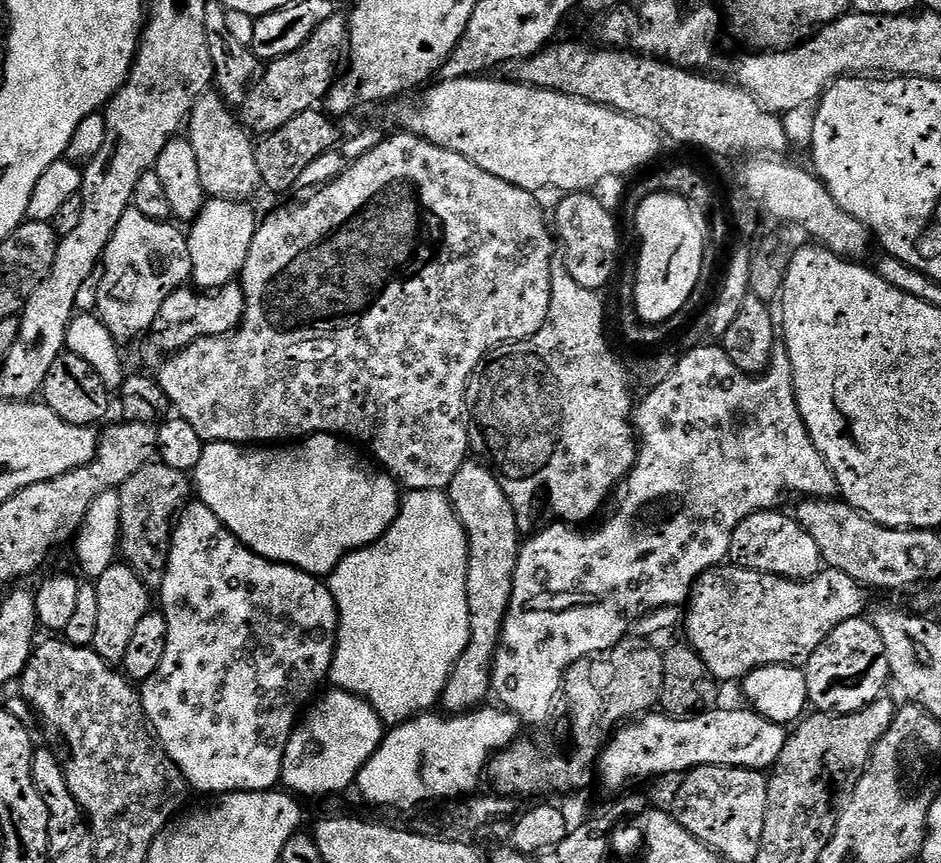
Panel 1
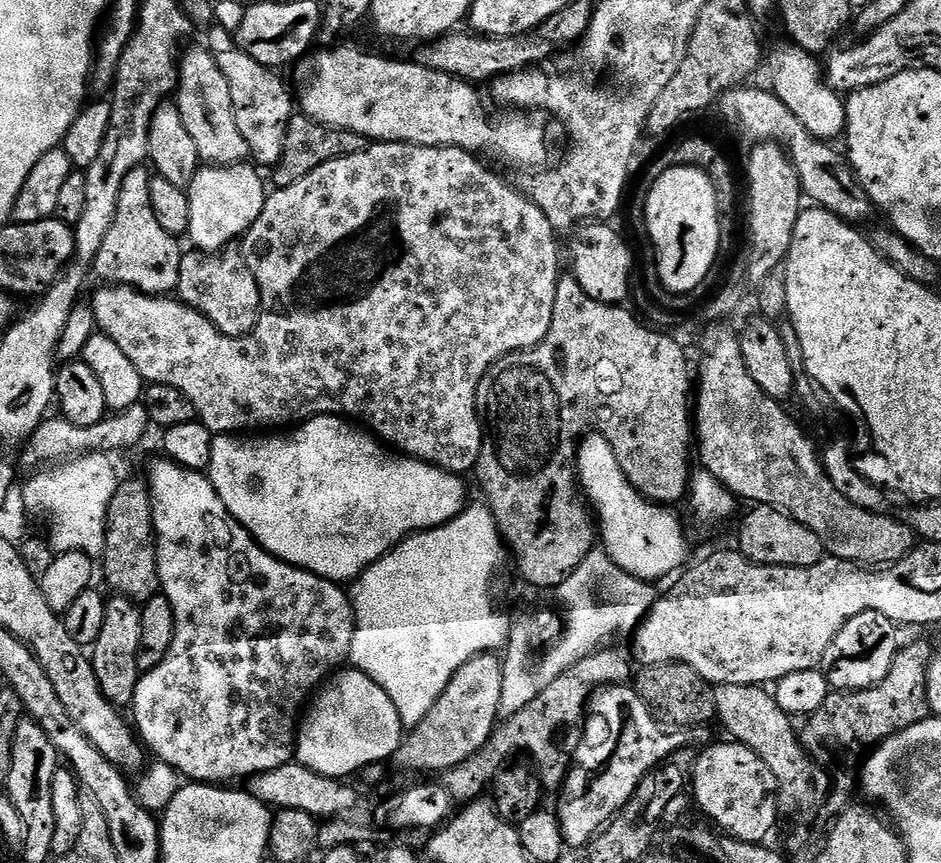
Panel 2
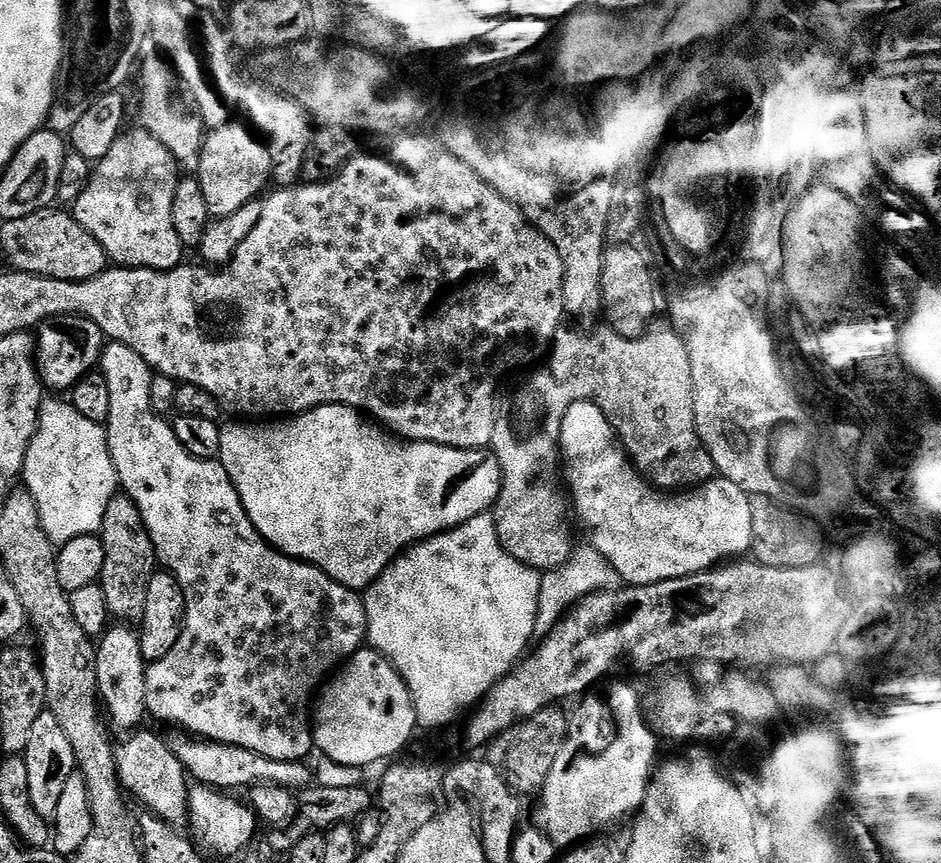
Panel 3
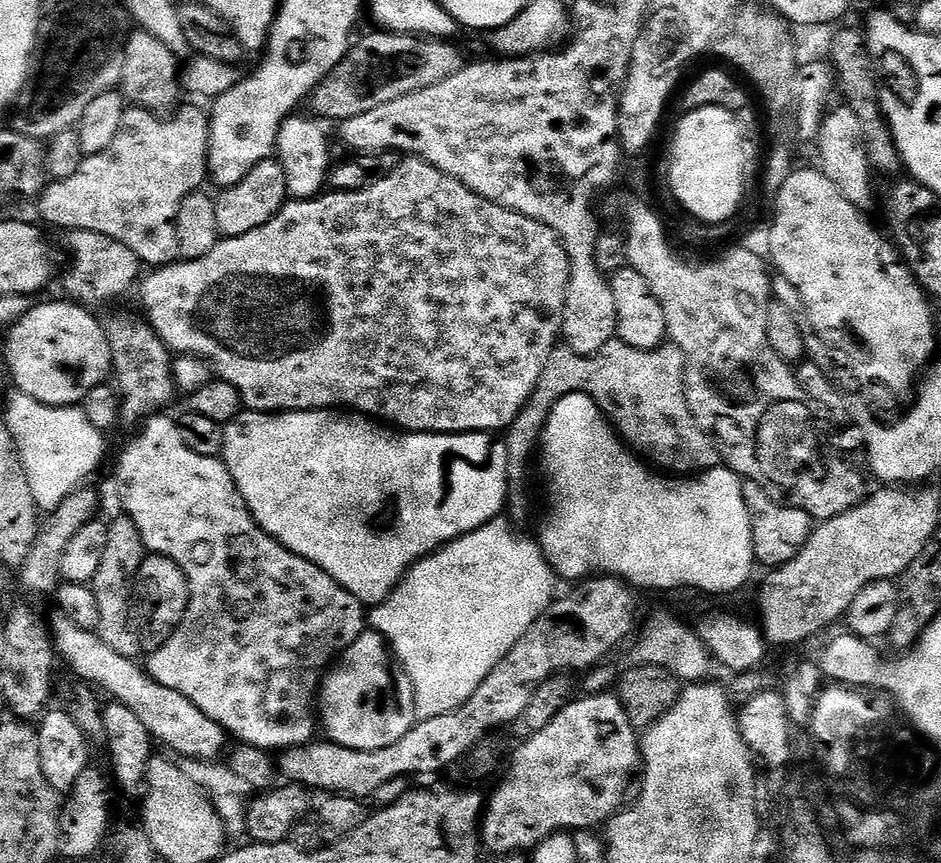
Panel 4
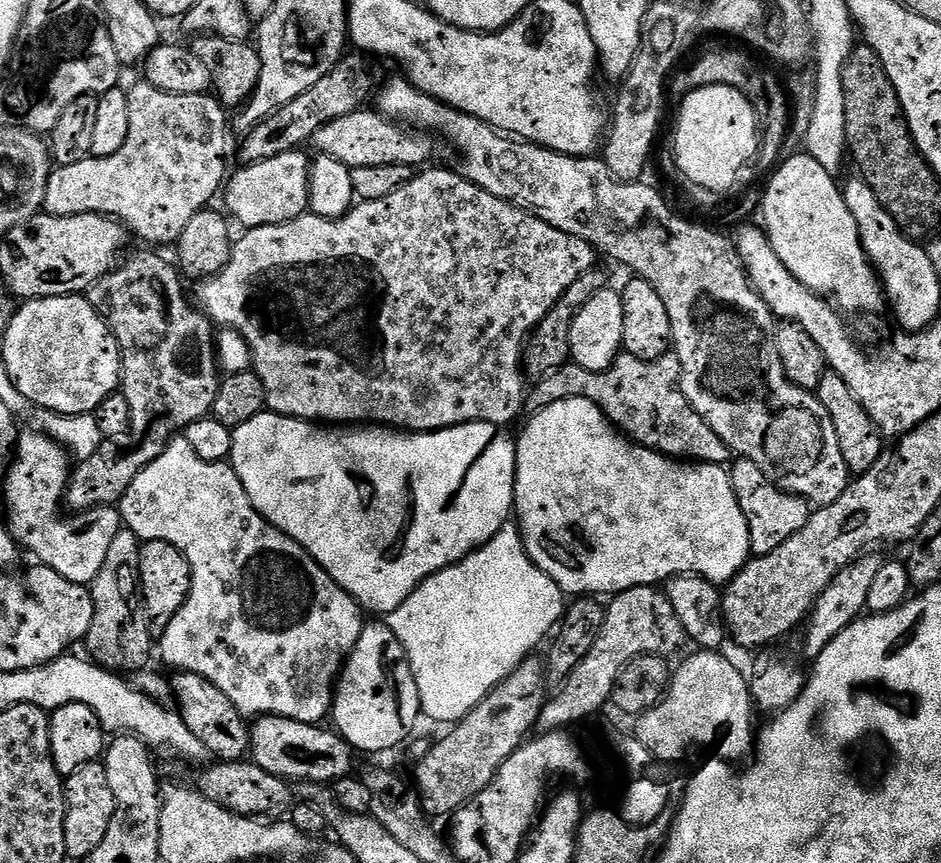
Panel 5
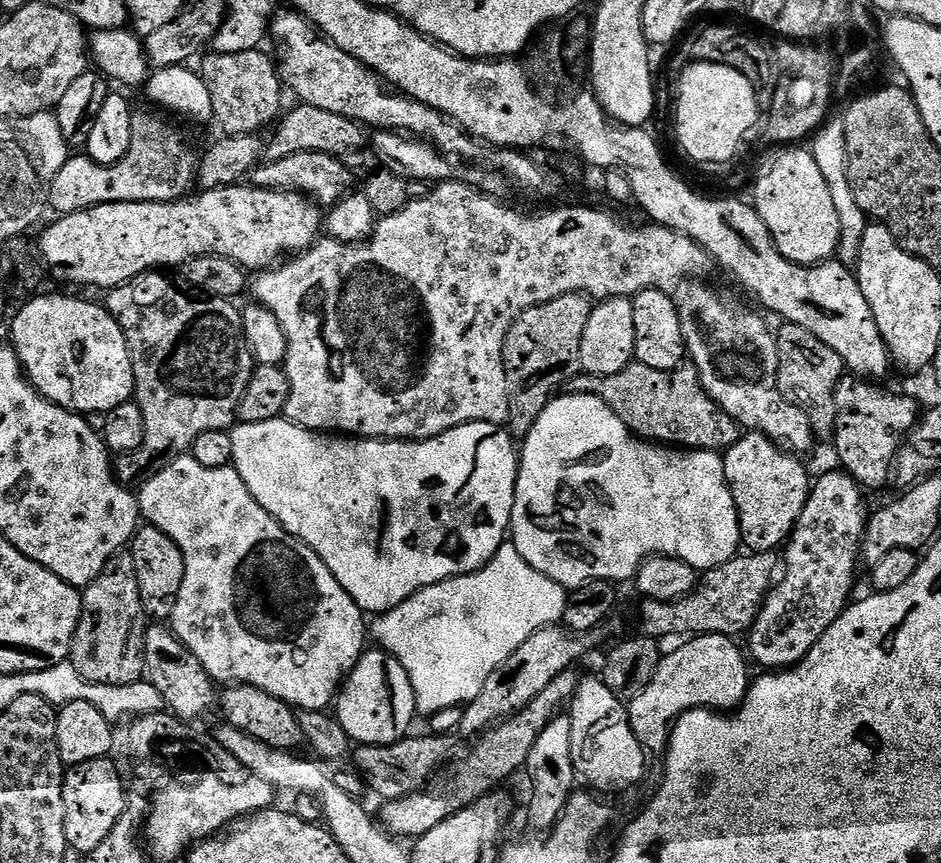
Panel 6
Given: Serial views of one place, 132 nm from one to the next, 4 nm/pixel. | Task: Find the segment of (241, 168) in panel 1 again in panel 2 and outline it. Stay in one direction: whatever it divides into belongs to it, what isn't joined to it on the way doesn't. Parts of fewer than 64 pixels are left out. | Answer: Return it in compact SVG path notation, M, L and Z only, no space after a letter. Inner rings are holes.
M207 47L192 48L189 52L187 49L181 55L180 82L174 93L174 103L205 165L238 164L249 159L246 140L238 134L238 122L234 122L230 86Z

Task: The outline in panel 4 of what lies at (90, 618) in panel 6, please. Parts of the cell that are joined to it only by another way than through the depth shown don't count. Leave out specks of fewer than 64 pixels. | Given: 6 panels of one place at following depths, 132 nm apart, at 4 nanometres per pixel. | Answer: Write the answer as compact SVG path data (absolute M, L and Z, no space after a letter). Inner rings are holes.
M120 514L116 521L108 524L106 550L98 566L98 574L94 574L90 585L94 598L98 598L98 626L95 631L99 632L106 646L118 650L118 654L133 658L144 652L144 635L140 632L140 621L134 615L134 578L145 555L146 549L142 542L142 534L138 534L138 526L134 526L127 514Z

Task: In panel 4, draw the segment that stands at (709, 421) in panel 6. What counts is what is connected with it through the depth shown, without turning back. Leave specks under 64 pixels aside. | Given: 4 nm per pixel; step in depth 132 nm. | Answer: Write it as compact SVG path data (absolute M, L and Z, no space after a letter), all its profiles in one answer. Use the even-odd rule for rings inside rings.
M613 338L592 356L574 354L574 350L570 350L567 346L557 346L553 348L546 362L546 370L542 370L542 378L538 378L534 394L530 394L518 418L514 418L512 425L506 429L511 480L511 495L506 501L506 512L513 521L524 520L532 512L532 504L524 493L524 467L537 451L539 438L544 432L544 424L550 418L554 406L571 392L581 392L589 396L600 407L601 412L610 418L612 427L616 429L625 445L639 453L649 465L668 474L699 474L721 467L720 449L717 448L716 441L701 430L688 405L688 396L684 392L684 355L675 344L665 342L654 350L634 350L626 346L626 342Z

